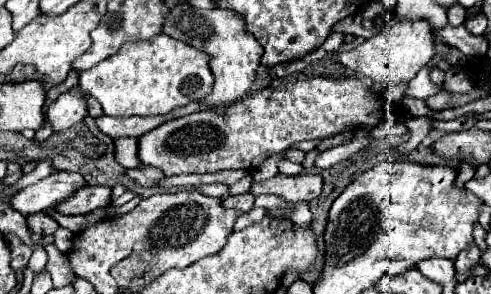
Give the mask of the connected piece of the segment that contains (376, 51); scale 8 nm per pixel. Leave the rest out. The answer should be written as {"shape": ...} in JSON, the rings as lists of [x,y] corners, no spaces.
{"shape":[[[412,19],[412,21],[398,21],[378,35],[366,39],[362,45],[336,55],[334,61],[374,79],[382,81],[386,87],[394,87],[402,81],[410,81],[436,53],[434,43],[434,25],[428,19]]]}

